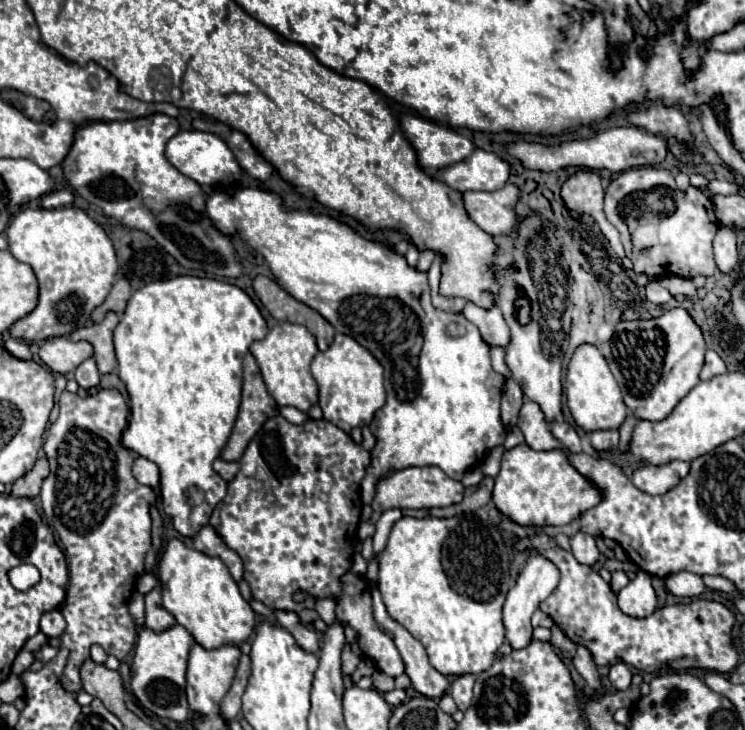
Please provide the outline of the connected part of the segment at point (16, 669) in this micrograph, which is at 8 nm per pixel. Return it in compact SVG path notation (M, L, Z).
M20 651L18 655L16 655L16 659L14 659L14 663L12 663L12 673L16 673L16 675L22 675L26 669L30 669L30 665L36 661L36 657L34 657L34 653L30 653L30 651Z

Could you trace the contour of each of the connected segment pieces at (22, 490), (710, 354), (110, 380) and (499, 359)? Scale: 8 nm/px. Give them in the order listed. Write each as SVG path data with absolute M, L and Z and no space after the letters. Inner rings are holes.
M38 459L36 465L20 479L14 481L12 485L12 495L14 497L36 497L40 493L42 481L48 477L50 467L48 467L48 459Z
M706 351L706 361L704 361L704 367L700 371L700 379L710 379L714 375L722 375L726 373L726 365L724 361L716 355L716 351Z
M102 375L102 381L100 381L100 387L114 387L114 389L118 389L124 397L128 397L128 393L126 393L126 389L124 389L124 385L122 385L122 381L118 381L118 377L116 375Z
M492 347L492 349L490 349L490 355L492 355L494 371L498 371L504 379L510 379L510 371L508 371L508 365L506 365L506 361L504 361L504 349Z

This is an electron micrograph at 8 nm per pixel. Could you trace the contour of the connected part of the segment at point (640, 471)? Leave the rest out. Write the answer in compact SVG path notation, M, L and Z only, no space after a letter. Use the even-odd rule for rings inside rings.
M670 461L666 465L640 465L632 473L632 481L638 489L652 495L672 489L684 475L688 475L690 465L686 461Z

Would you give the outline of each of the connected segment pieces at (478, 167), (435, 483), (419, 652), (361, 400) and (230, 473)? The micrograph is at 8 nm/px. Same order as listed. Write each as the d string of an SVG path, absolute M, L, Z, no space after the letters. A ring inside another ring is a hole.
M476 149L468 159L462 159L452 167L440 169L436 177L460 193L496 191L508 183L510 163L496 153Z
M408 467L402 471L394 471L388 479L382 479L376 487L376 497L372 509L376 513L388 509L432 509L432 507L448 507L460 503L464 497L464 485L456 479L450 479L440 467Z
M376 587L372 589L372 601L374 601L376 623L396 643L396 647L398 647L402 659L404 659L404 665L406 665L406 675L410 677L414 689L418 693L422 693L424 697L428 697L428 699L440 699L450 687L448 677L444 677L442 673L438 673L430 665L422 643L416 641L400 623L396 623L388 615L388 611L386 611L386 607L382 603L380 591Z
M336 333L328 351L318 353L312 359L312 377L320 389L320 407L324 411L324 419L346 433L350 433L354 427L368 425L372 415L386 401L384 367L366 347L344 333Z
M216 459L214 461L214 469L216 473L224 479L224 481L232 481L234 475L240 471L240 463L238 461L224 461L224 459Z

